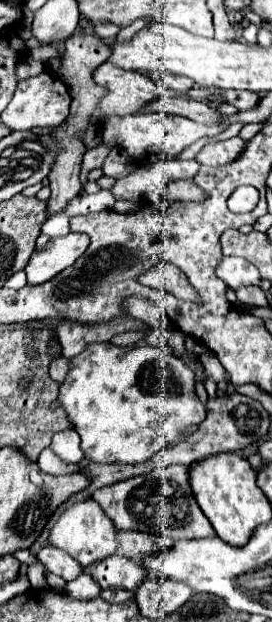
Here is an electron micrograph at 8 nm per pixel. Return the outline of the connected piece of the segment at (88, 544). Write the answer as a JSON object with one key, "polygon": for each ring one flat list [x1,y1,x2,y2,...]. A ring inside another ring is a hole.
{"polygon":[[82,500,82,502,76,502,76,504,68,506,60,514,60,518,56,520,56,524,52,526,48,542,52,546,68,552,82,566,88,566,88,564,92,564,96,560,108,558,118,548,118,544,116,544,116,526,102,512,102,508,96,506,94,500]]}

